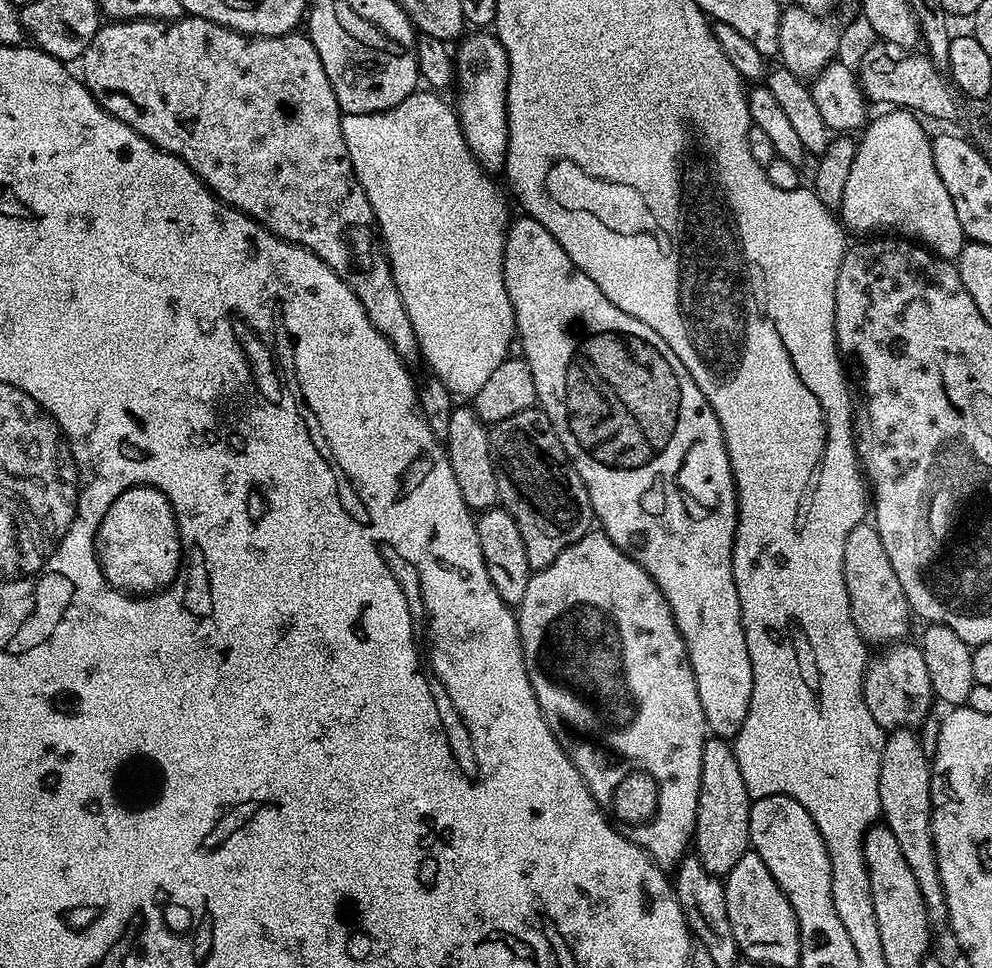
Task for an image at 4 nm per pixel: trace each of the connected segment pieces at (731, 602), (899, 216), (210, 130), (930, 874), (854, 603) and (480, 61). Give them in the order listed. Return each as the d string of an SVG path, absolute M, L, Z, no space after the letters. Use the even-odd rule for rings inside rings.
M527 214L521 217L521 220L513 219L509 223L504 237L504 285L512 303L512 312L516 316L515 331L519 339L520 336L524 339L522 356L533 378L536 400L542 411L548 415L548 421L556 431L558 442L562 442L569 460L575 464L586 486L595 523L608 535L610 542L618 546L618 550L625 552L630 559L647 570L650 578L668 599L672 616L676 619L676 625L688 651L688 661L694 670L698 686L698 702L702 702L709 733L716 738L734 738L740 732L742 722L746 722L752 697L752 667L750 654L746 650L746 634L742 626L738 590L734 586L732 573L732 538L736 535L738 515L736 475L732 473L732 462L728 457L728 446L724 441L720 419L706 402L702 390L698 390L698 382L690 378L686 366L678 362L678 354L670 350L668 343L654 330L650 330L646 322L638 322L638 318L618 310L618 306L614 306L614 302L610 302L610 298L602 294L597 284L568 257L564 247L550 235L546 226L542 226Z
M884 110L884 113L874 120L863 129L859 137L856 157L850 166L845 189L842 190L838 216L843 227L849 233L872 232L868 234L884 234L889 228L892 231L889 233L911 238L935 255L941 256L943 260L956 261L965 246L966 237L962 222L958 222L958 213L954 211L954 202L950 194L946 194L942 178L938 178L938 170L934 166L932 140L927 130L920 125L921 117L911 110Z
M185 15L183 19L173 19L169 22L164 18L120 18L115 22L101 23L100 29L94 34L90 46L86 46L82 57L82 79L90 94L110 115L118 118L118 122L126 122L126 126L142 134L142 138L149 140L155 148L161 148L164 152L174 154L182 162L186 162L186 166L194 170L194 174L222 203L245 212L263 228L269 228L275 236L280 236L291 244L301 244L303 248L309 248L315 256L322 258L322 262L326 262L330 270L334 270L334 274L338 274L338 278L342 278L342 282L346 282L346 286L354 290L374 330L387 338L390 346L394 346L394 350L405 364L415 365L415 360L419 361L421 355L414 326L410 326L410 314L406 314L406 306L402 306L402 294L398 294L398 286L392 277L392 268L388 265L388 257L378 239L376 215L372 213L370 202L354 174L350 154L346 154L346 138L342 138L340 121L342 113L334 98L330 78L326 78L326 70L322 70L322 58L318 58L318 50L314 50L311 40L304 34L250 36L243 32L234 32L200 16Z
M897 728L885 735L882 770L878 774L878 798L883 827L888 828L890 834L894 834L898 847L902 849L906 866L910 866L914 882L918 882L918 890L922 890L929 921L939 926L948 919L948 907L932 841L932 765L929 753L924 753L916 735L910 728Z
M871 523L860 524L846 538L844 581L854 626L865 642L887 646L907 637L904 635L908 632L910 617L908 599L902 590L902 582L898 582L898 574L894 574L894 566L890 566L890 558L886 558L886 546L882 546L882 538Z
M469 35L454 52L454 76L460 80L460 97L454 101L461 134L477 164L485 170L503 169L508 154L508 55L491 35Z

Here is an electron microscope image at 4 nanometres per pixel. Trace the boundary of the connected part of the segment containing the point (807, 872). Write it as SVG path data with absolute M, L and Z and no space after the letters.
M764 796L760 800L752 801L750 822L748 823L748 842L751 851L756 852L758 858L762 858L762 862L766 862L766 870L770 870L770 874L774 874L774 882L778 882L782 894L786 894L796 915L798 930L808 939L808 948L814 948L814 940L817 938L822 938L822 942L827 942L830 934L835 933L832 931L837 931L838 928L834 898L832 897L832 863L830 854L826 850L826 842L822 838L818 826L814 826L814 818L810 818L807 810L794 798Z

